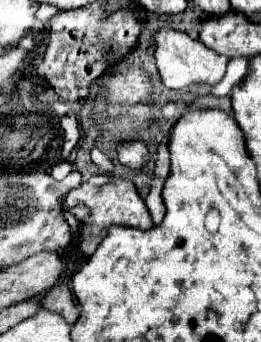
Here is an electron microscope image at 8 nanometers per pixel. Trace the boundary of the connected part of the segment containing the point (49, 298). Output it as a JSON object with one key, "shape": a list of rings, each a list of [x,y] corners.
{"shape":[[[56,285],[50,291],[46,291],[46,295],[40,299],[40,305],[48,311],[60,313],[70,325],[74,325],[80,315],[80,309],[66,285]]]}

